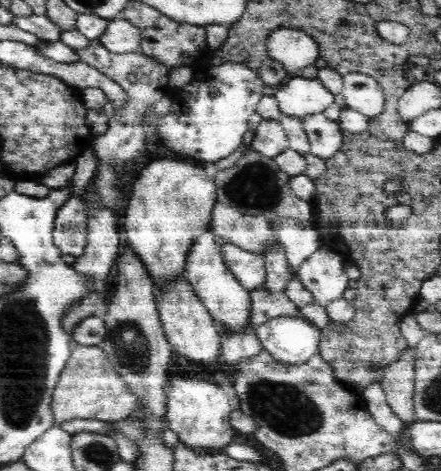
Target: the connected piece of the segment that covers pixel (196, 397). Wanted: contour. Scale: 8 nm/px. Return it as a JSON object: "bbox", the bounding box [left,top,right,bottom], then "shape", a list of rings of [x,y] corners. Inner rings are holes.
{"bbox":[166,377,236,452],"shape":[[[179,377],[169,380],[166,385],[167,415],[166,423],[174,432],[180,444],[192,448],[196,452],[221,452],[231,442],[236,430],[229,424],[231,418],[231,404],[225,395],[218,377],[214,380],[204,380],[189,377]]]}

